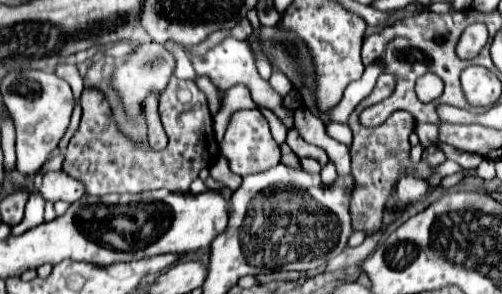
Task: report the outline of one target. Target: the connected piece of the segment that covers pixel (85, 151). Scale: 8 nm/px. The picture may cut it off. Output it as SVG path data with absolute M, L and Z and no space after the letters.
M172 77L168 89L160 95L160 119L170 139L164 151L134 151L132 143L116 131L116 123L110 117L102 93L84 89L80 105L84 111L82 121L66 147L62 171L72 179L78 179L86 187L86 195L100 197L106 193L142 193L152 189L186 193L190 183L198 177L198 171L208 167L212 157L216 161L220 153L212 129L208 99L194 81Z

